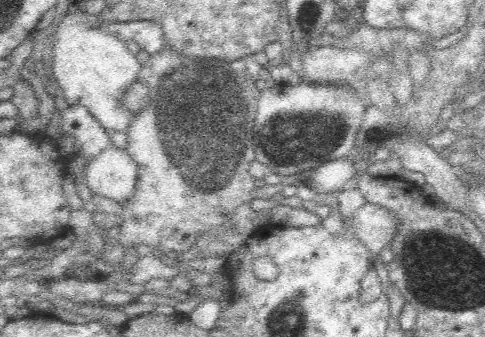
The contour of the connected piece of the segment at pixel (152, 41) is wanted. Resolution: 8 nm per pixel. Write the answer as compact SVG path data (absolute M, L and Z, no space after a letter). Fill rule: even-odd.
M140 20L111 22L108 26L116 37L124 41L132 39L139 45L140 49L148 51L150 55L160 51L166 44L163 38L163 31L158 23Z

